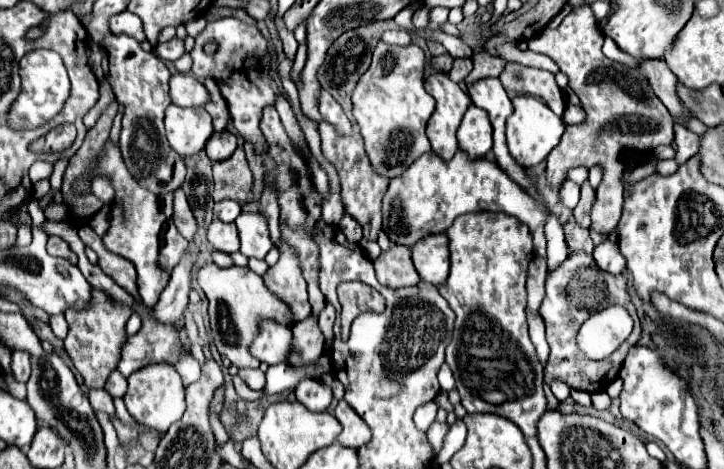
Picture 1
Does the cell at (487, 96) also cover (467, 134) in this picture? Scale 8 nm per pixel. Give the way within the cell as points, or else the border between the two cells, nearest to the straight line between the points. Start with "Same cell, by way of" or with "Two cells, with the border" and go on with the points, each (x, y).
Two cells, with the border (472, 103), (477, 108), (484, 110), (491, 121), (494, 140), (491, 154)

